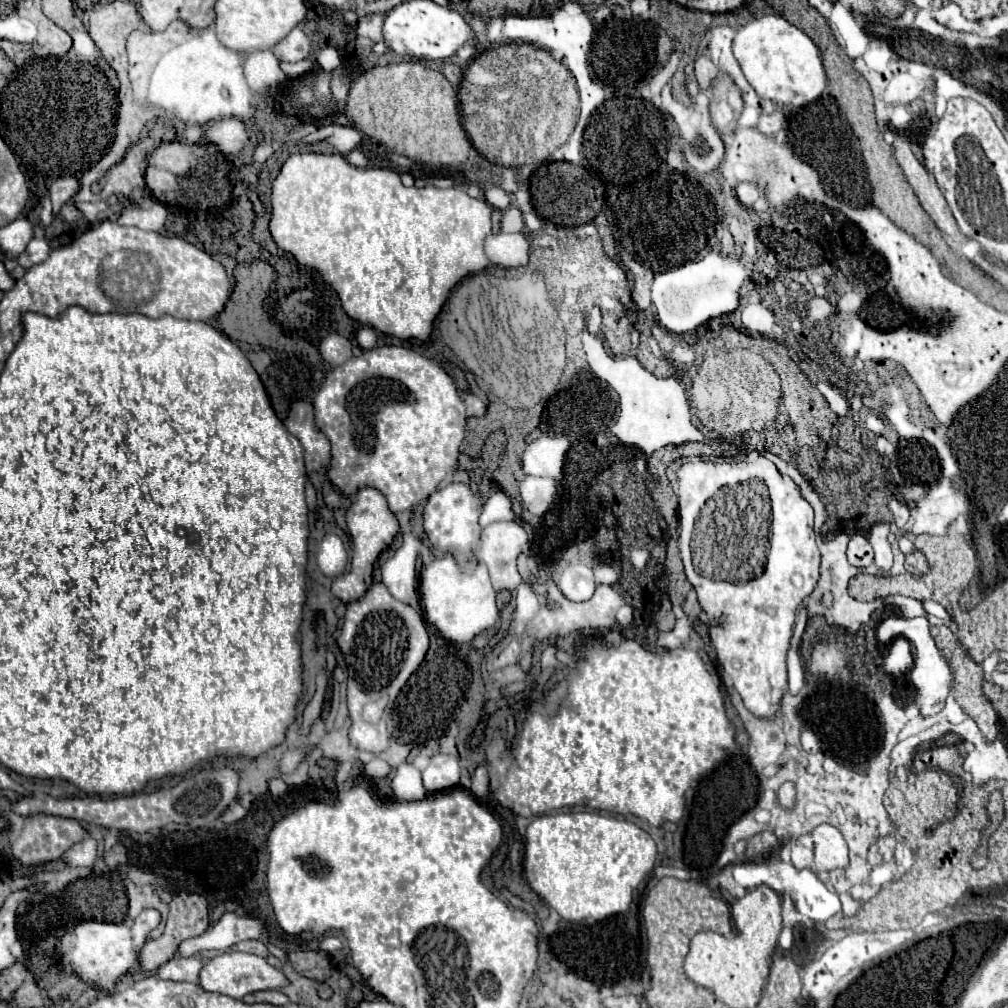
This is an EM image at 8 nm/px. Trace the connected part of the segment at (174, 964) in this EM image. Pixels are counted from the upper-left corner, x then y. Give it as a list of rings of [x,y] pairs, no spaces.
[[[173,957],[169,959],[165,965],[161,965],[155,975],[159,979],[165,981],[189,981],[189,983],[197,983],[199,981],[199,967],[201,961],[195,957]]]

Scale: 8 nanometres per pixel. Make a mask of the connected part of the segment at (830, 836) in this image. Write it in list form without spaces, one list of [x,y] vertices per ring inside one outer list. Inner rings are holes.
[[[819,825],[813,833],[793,837],[791,845],[791,861],[799,869],[811,869],[817,875],[827,873],[831,869],[847,867],[847,843],[839,829],[833,825]]]

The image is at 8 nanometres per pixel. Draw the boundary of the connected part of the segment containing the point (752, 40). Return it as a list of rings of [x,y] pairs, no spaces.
[[[763,15],[743,25],[733,39],[733,53],[757,95],[777,105],[803,107],[819,99],[825,89],[825,71],[817,45],[781,15]]]

